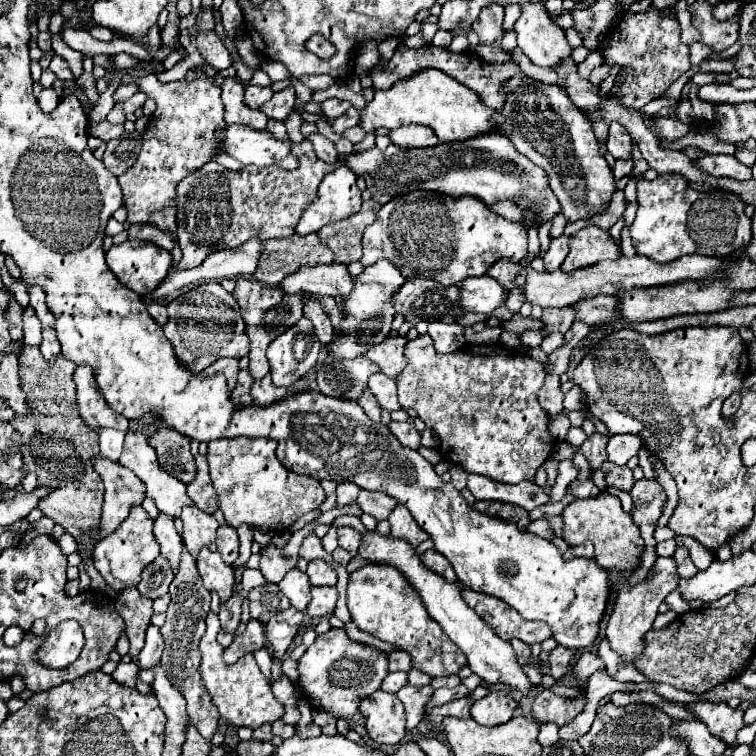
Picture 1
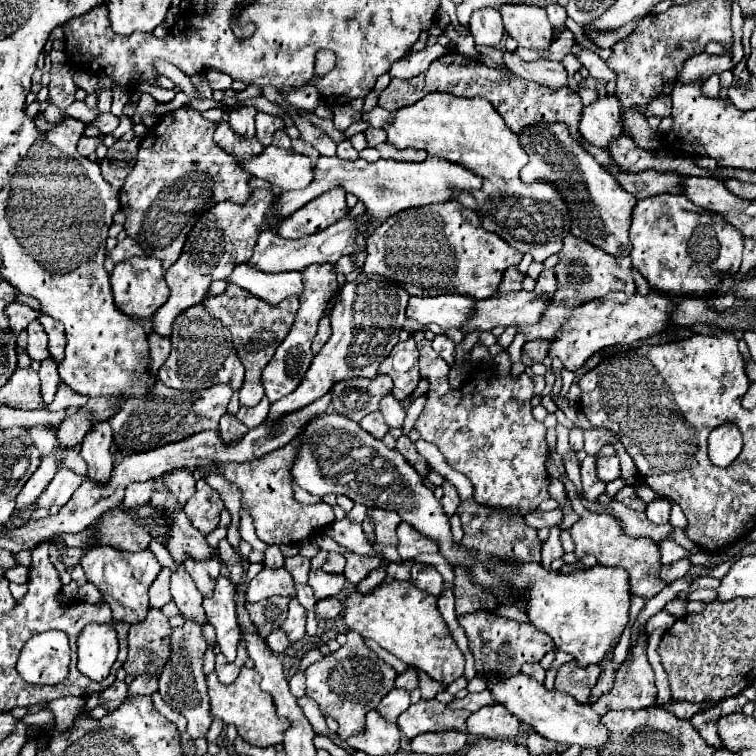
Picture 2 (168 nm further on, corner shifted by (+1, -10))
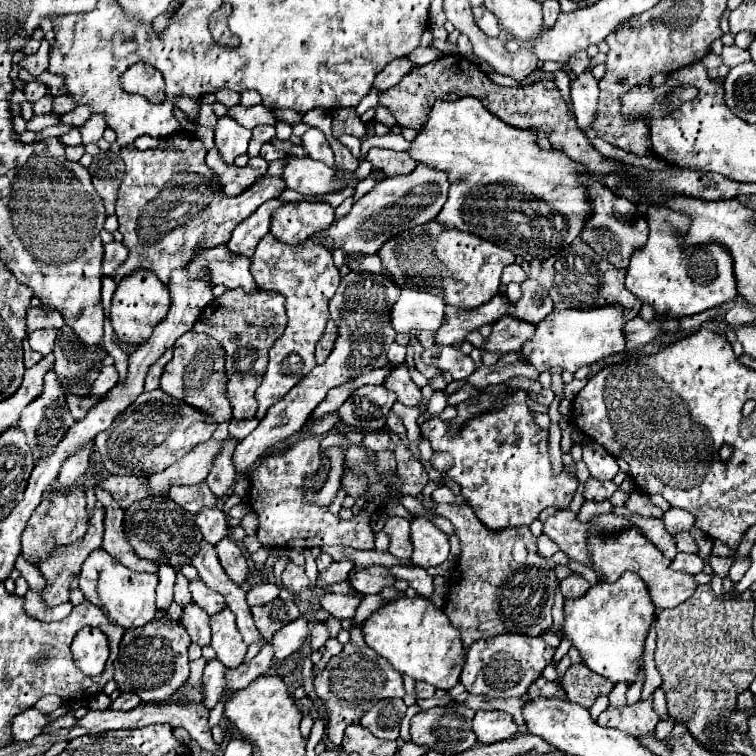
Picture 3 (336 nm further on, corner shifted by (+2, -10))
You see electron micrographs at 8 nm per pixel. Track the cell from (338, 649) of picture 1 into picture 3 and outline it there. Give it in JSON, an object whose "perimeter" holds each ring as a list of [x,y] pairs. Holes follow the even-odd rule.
{"perimeter":[[[354,626],[350,630],[350,642],[344,646],[344,650],[338,656],[332,656],[326,670],[316,676],[314,690],[328,710],[328,738],[334,746],[340,746],[346,726],[356,724],[364,716],[364,712],[372,708],[376,700],[402,698],[404,682],[402,674],[396,672],[386,658],[378,656],[372,648],[366,646],[362,628]]]}

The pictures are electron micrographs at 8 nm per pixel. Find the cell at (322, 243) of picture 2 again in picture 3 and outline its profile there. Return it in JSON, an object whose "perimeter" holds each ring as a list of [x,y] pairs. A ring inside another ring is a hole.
{"perimeter":[[[418,164],[412,174],[406,176],[390,176],[380,180],[372,192],[362,196],[346,214],[342,220],[334,222],[328,230],[314,236],[314,240],[320,242],[320,238],[330,236],[334,240],[334,248],[342,248],[346,254],[350,252],[362,252],[362,254],[376,254],[384,242],[390,238],[426,224],[438,216],[442,210],[446,198],[448,198],[448,174],[436,168],[428,168],[426,164]]]}

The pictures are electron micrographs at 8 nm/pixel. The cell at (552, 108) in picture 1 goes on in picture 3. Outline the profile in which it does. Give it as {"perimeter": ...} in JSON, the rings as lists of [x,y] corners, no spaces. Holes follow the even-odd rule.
{"perimeter":[[[606,190],[606,196],[596,196],[592,192],[592,206],[594,206],[594,214],[590,216],[588,224],[584,226],[582,230],[582,240],[588,242],[596,254],[604,256],[606,260],[610,260],[610,264],[614,264],[616,268],[628,268],[628,262],[630,262],[630,256],[636,248],[644,246],[646,240],[648,240],[648,222],[644,218],[640,220],[634,220],[632,224],[624,224],[620,220],[620,214],[628,212],[634,208],[634,204],[626,198],[614,198],[614,194],[610,190]]]}

